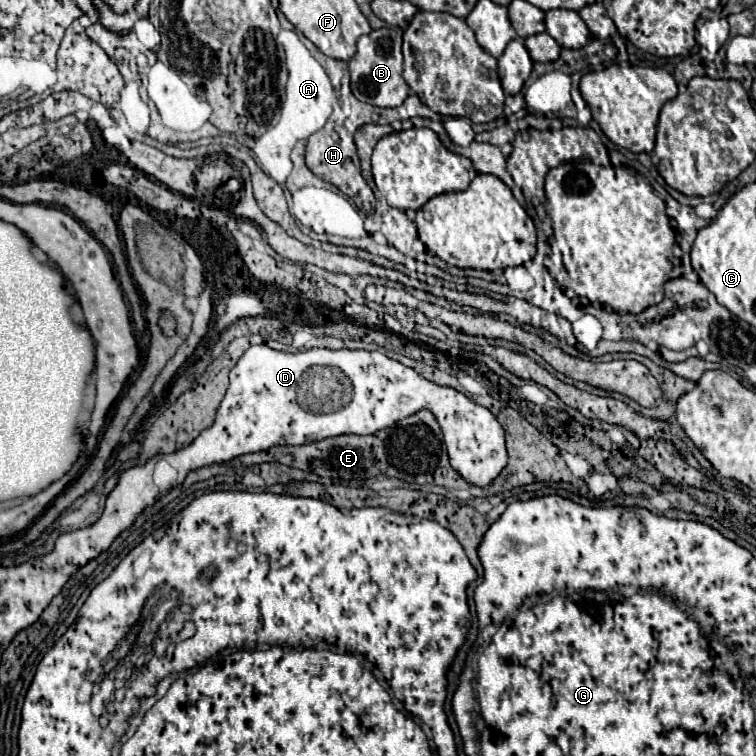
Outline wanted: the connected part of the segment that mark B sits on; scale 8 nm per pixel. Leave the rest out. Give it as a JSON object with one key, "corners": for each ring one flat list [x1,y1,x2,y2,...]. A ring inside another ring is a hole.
{"corners":[[374,29,358,39,358,55,350,59,350,87,356,99,376,107,398,107,408,97,410,87,402,77,402,37,396,29]]}

